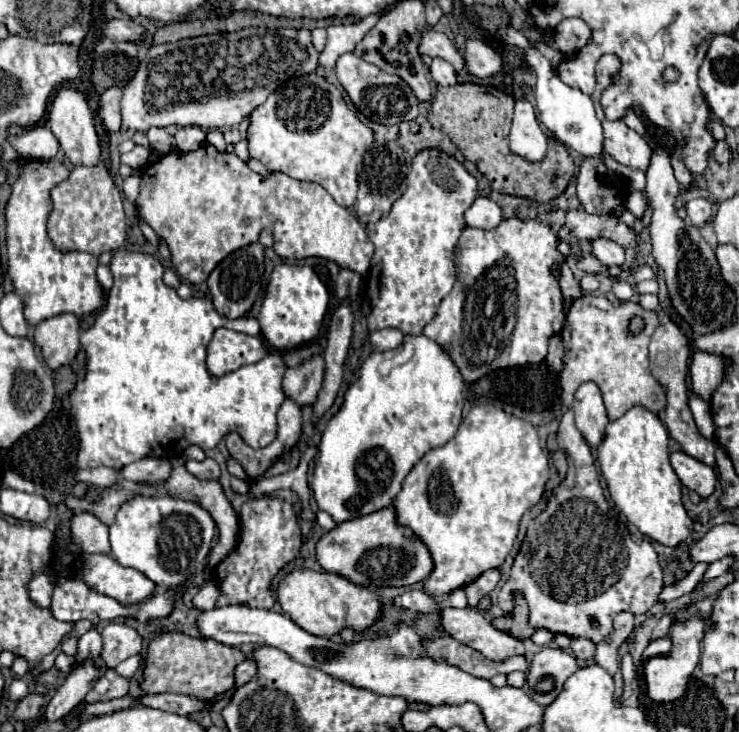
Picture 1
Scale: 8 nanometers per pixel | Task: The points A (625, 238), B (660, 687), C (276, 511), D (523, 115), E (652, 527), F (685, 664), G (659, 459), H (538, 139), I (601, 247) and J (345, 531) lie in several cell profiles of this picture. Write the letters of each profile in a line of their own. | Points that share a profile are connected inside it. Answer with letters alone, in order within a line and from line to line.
A
B F
C
D H
E G
I
J

